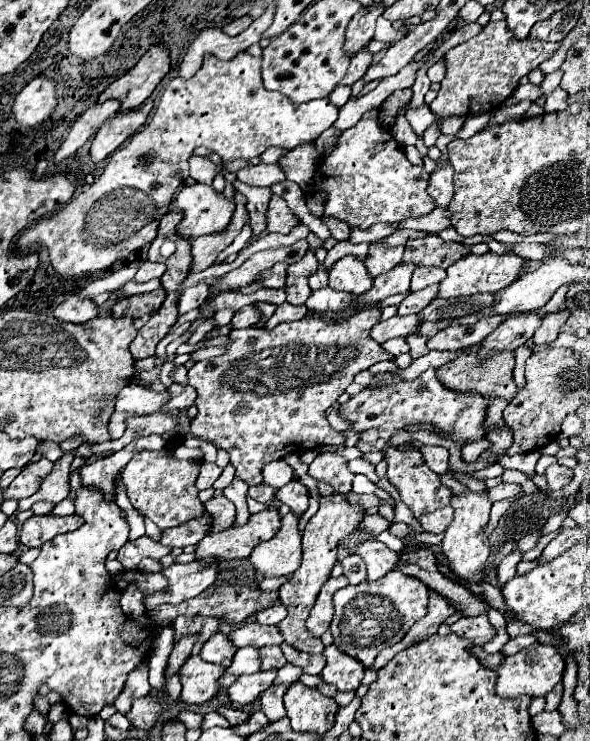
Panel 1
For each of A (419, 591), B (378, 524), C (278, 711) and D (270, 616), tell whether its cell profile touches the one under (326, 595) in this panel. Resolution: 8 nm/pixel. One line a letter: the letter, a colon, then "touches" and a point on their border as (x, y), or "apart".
A: touches (333, 604)
B: apart
C: apart
D: apart

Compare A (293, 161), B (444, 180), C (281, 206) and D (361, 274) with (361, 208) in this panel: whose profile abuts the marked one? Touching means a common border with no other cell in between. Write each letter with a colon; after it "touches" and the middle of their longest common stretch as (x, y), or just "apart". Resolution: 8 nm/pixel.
A: touches (315, 171)
B: touches (428, 192)
C: apart
D: apart

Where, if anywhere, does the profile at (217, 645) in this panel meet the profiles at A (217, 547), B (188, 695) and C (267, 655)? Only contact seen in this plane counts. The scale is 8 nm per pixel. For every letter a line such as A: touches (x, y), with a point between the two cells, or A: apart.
A: apart
B: touches (210, 661)
C: apart

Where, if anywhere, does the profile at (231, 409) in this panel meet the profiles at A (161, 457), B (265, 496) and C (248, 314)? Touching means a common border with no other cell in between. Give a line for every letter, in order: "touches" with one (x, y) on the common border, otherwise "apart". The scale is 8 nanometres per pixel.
A: apart
B: touches (255, 485)
C: touches (243, 327)

